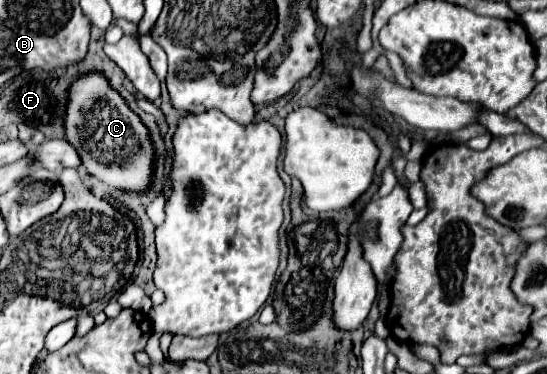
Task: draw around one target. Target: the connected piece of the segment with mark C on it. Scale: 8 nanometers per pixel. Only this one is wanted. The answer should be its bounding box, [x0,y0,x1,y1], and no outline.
[65,73,153,191]

